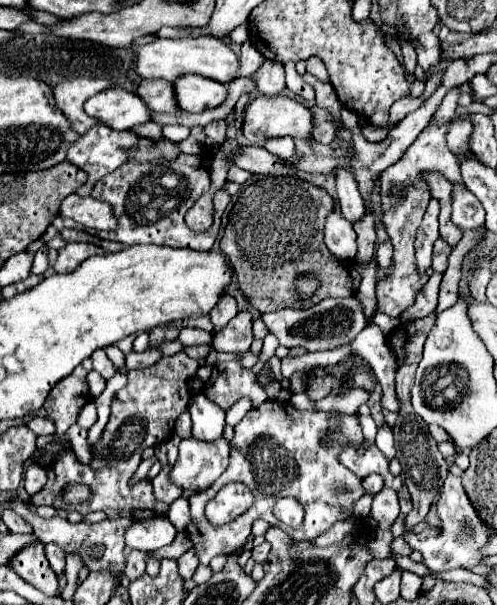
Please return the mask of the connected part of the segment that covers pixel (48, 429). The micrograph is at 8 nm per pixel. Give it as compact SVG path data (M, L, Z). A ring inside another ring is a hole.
M34 416L26 426L28 426L36 436L52 436L52 434L54 434L54 424L52 424L50 420L46 420L46 418Z

